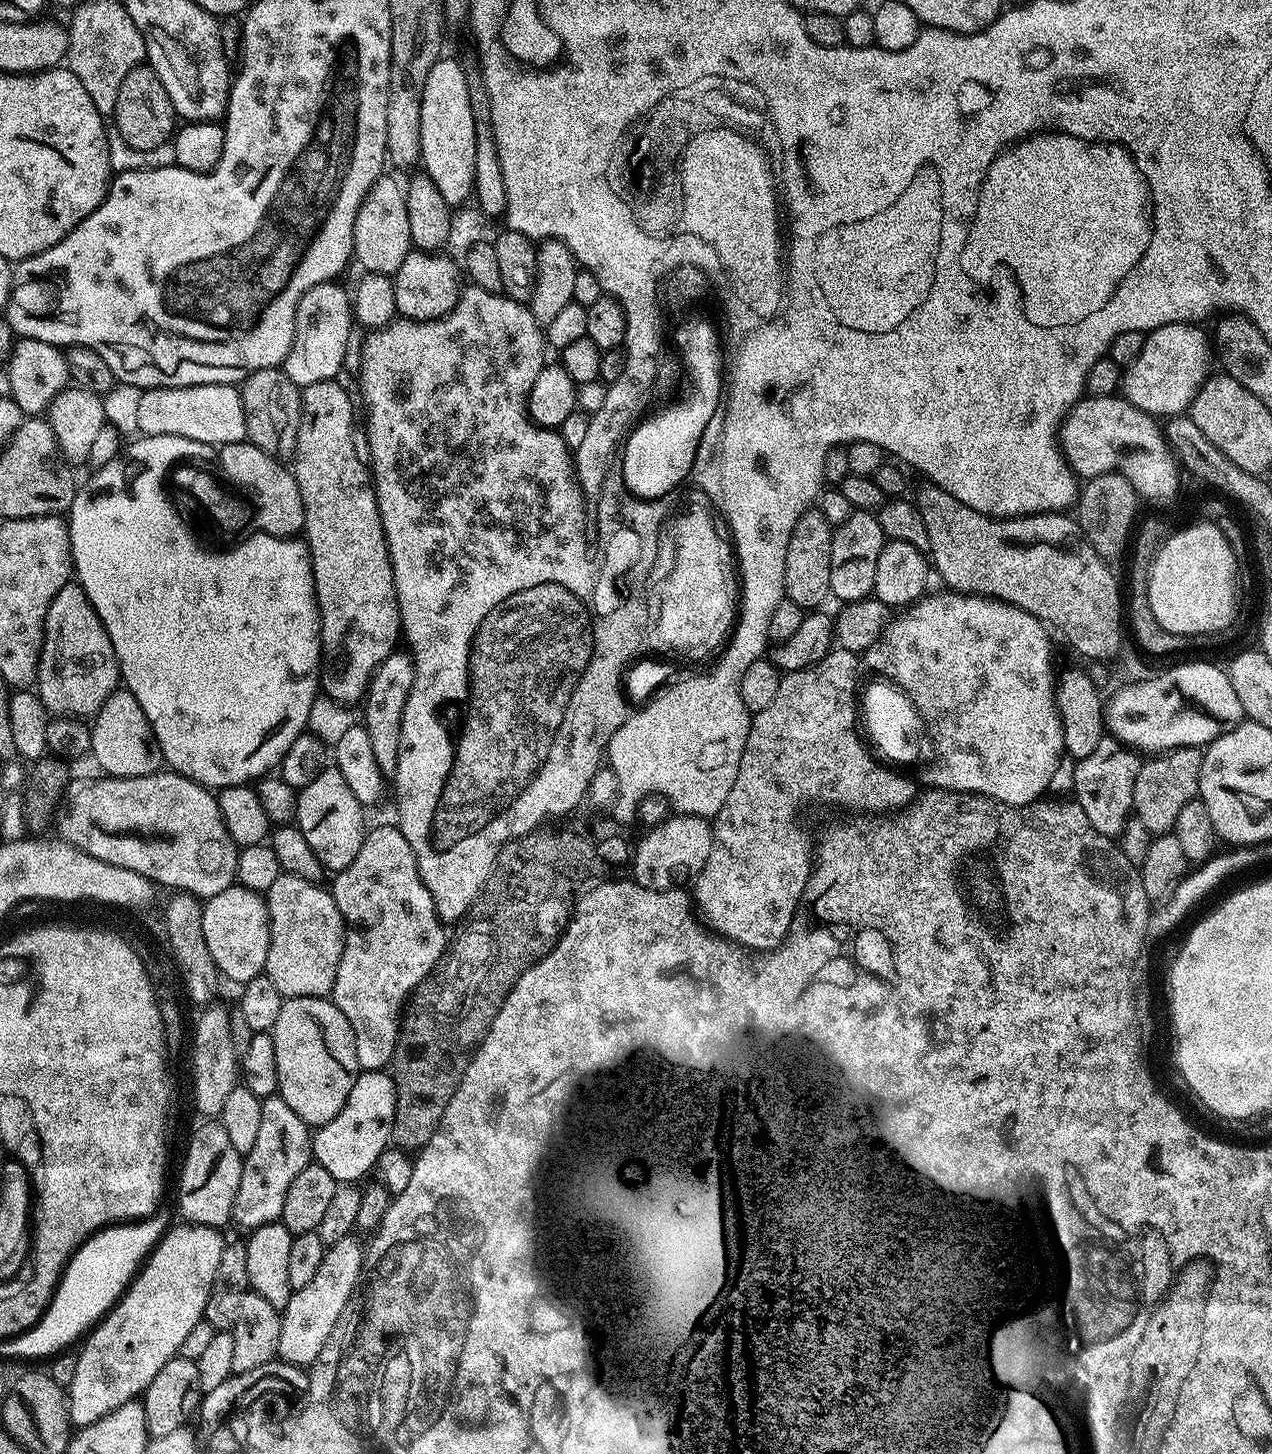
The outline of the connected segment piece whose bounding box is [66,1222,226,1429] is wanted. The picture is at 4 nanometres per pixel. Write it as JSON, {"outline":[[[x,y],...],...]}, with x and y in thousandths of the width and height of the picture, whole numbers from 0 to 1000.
{"outline":[[[142,840],[139,845],[138,843],[133,844],[116,862],[97,891],[68,917],[65,922],[66,928],[60,933],[58,948],[52,953],[53,975],[61,983],[77,978],[77,975],[93,970],[93,967],[113,958],[115,953],[121,950],[121,945],[124,945],[124,942],[127,942],[127,939],[131,939],[131,937],[141,931],[146,917],[149,917],[149,915],[153,915],[153,912],[160,908],[162,895],[165,893],[165,887],[171,876],[171,867],[175,865],[178,855],[175,848],[173,845],[166,845],[161,842]]]}

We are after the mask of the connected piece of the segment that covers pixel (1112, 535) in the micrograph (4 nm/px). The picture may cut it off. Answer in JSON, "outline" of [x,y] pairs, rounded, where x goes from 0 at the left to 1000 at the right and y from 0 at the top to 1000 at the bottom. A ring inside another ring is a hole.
{"outline":[[[880,323],[863,326],[848,336],[847,343],[844,347],[844,355],[851,365],[852,369],[858,373],[858,377],[867,385],[877,387],[881,382],[888,377],[888,369],[894,360],[893,344],[895,340],[892,334]],[[891,360],[891,360],[890,360]]]}

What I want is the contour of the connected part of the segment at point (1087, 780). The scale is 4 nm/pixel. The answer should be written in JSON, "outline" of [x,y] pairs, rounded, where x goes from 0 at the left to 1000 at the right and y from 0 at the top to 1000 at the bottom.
{"outline":[[[869,505],[860,519],[854,519],[854,521],[845,523],[846,529],[843,531],[843,542],[846,552],[854,557],[854,563],[860,567],[860,571],[867,575],[880,576],[884,566],[890,558],[892,549],[892,538],[895,535],[895,530],[898,525],[894,515],[878,509],[877,506]]]}

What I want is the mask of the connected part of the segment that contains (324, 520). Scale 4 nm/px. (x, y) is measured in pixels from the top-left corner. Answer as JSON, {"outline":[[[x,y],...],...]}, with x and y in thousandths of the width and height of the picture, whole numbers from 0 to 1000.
{"outline":[[[263,261],[247,263],[238,267],[231,324],[239,349],[237,369],[245,382],[248,417],[252,420],[252,473],[254,478],[260,481],[277,486],[285,482],[297,457],[307,449],[312,448],[311,439],[315,439],[316,433],[296,337],[290,320],[278,309],[278,298],[281,292],[278,290],[277,275],[274,272],[274,268],[270,267]]]}

